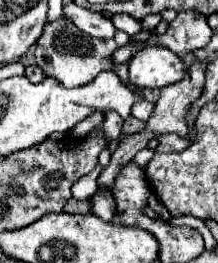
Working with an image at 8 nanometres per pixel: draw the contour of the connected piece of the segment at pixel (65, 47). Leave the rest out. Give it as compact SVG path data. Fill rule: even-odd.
M60 16L58 20L44 26L44 32L34 46L34 60L46 76L52 76L64 86L74 88L78 84L90 82L102 70L112 70L110 56L114 50L116 50L114 40L98 40L94 36L86 36L76 28L72 20L68 20L66 16Z

